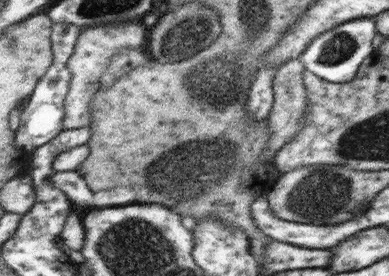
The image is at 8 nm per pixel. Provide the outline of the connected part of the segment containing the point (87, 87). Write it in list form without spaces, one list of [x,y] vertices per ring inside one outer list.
[[[131,22],[82,29],[72,58],[68,60],[68,70],[72,72],[72,84],[70,84],[70,92],[66,99],[65,130],[90,126],[92,115],[89,102],[92,100],[93,94],[100,90],[100,80],[103,74],[109,71],[108,66],[116,56],[118,48],[145,49],[149,30],[150,27],[144,24],[131,24]]]

